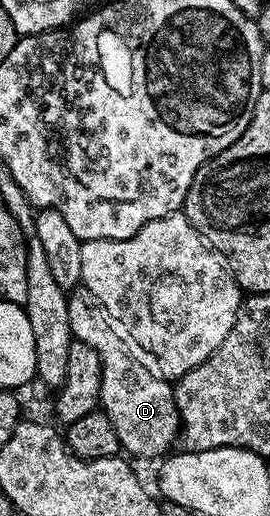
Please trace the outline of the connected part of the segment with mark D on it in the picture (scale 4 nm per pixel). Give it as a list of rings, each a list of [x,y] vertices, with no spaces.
[[[82,287],[72,288],[69,301],[74,306],[71,310],[71,331],[74,340],[86,341],[88,345],[92,345],[101,359],[99,405],[113,423],[120,446],[124,450],[128,449],[132,458],[162,458],[172,448],[170,445],[174,441],[176,444],[181,433],[172,382],[162,381],[144,362],[147,360],[144,350],[138,348],[126,333],[117,331],[110,320],[99,316],[100,318],[93,318],[87,325],[87,309],[83,305],[95,301],[93,291]]]

